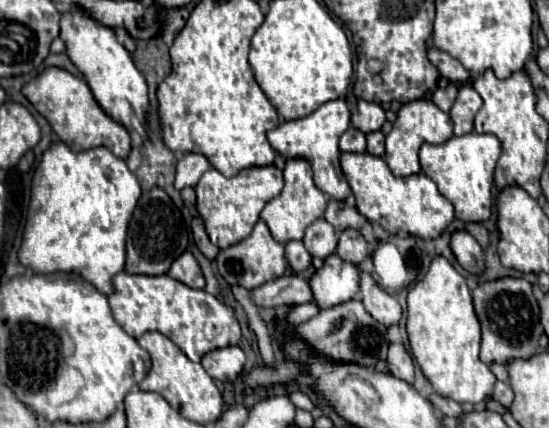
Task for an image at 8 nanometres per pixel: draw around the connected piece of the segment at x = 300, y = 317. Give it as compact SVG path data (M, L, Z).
M305 303L305 305L297 305L297 307L289 307L287 309L287 321L291 325L299 325L299 323L309 321L317 313L319 313L319 307L315 303Z

